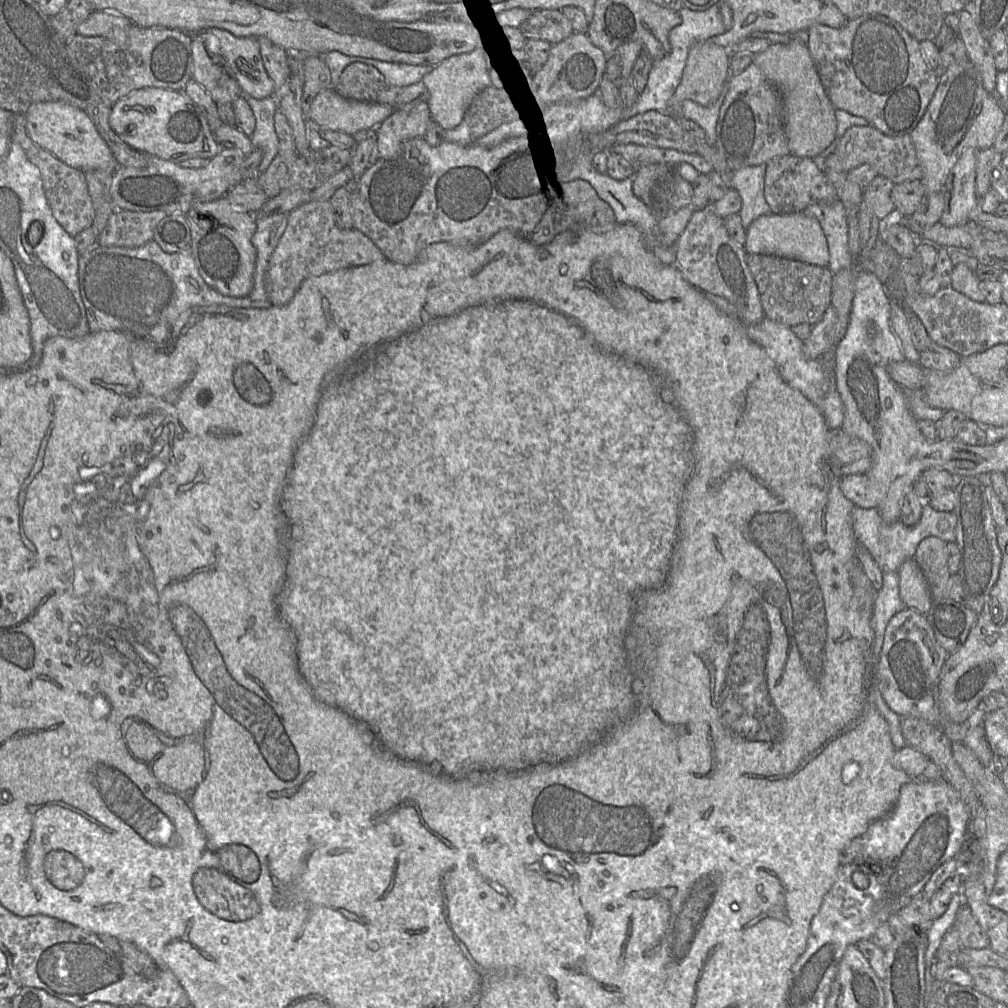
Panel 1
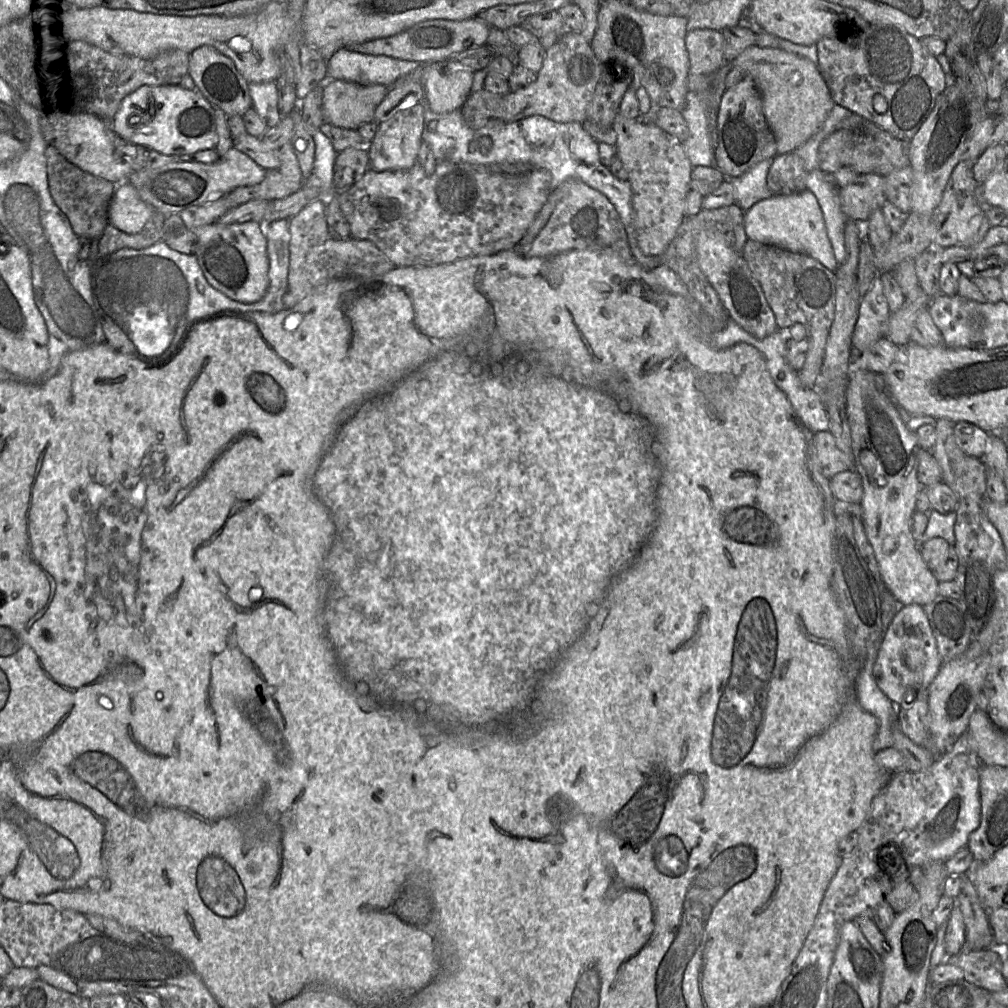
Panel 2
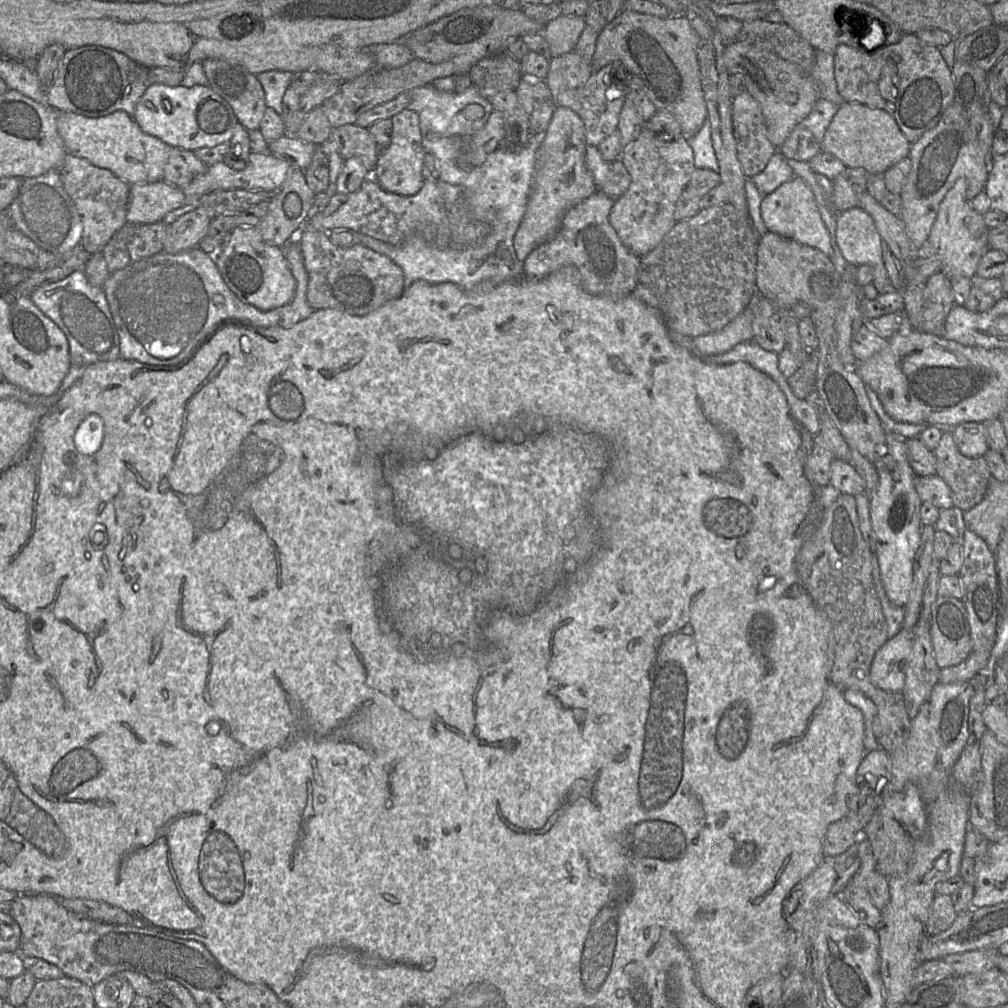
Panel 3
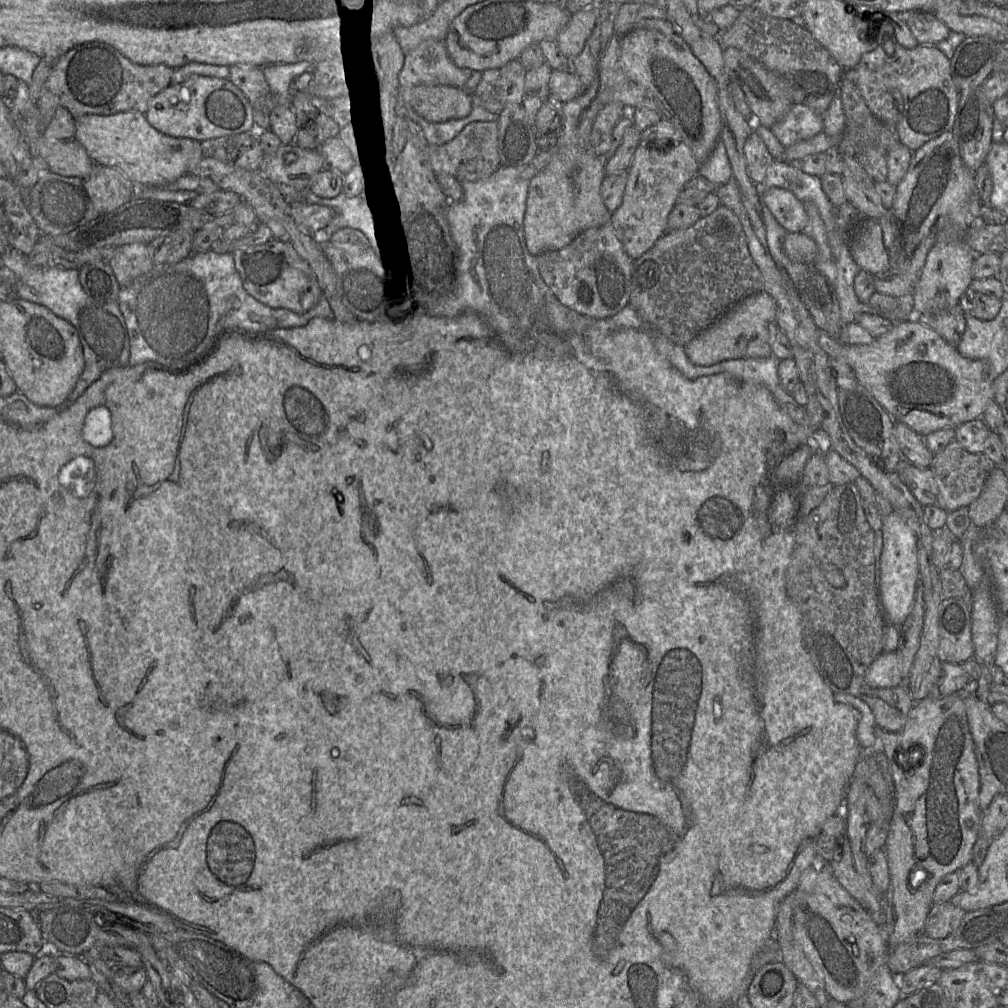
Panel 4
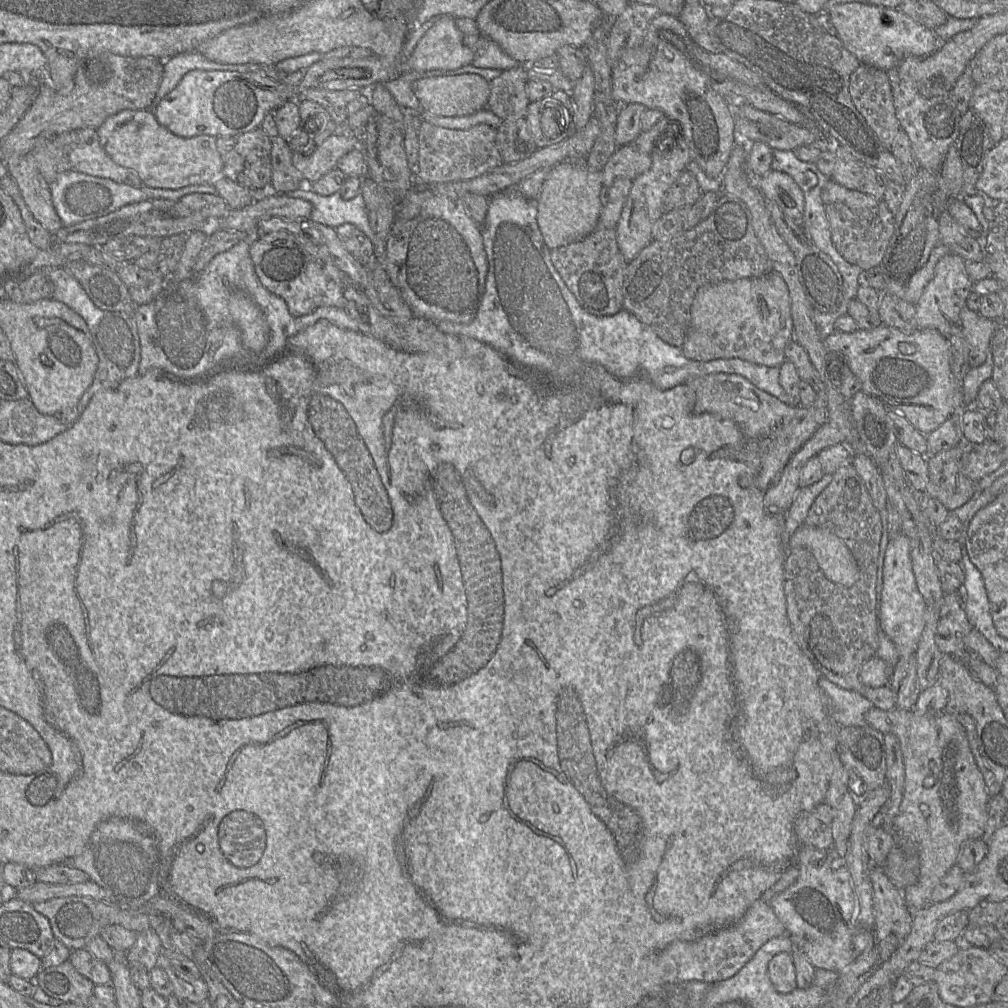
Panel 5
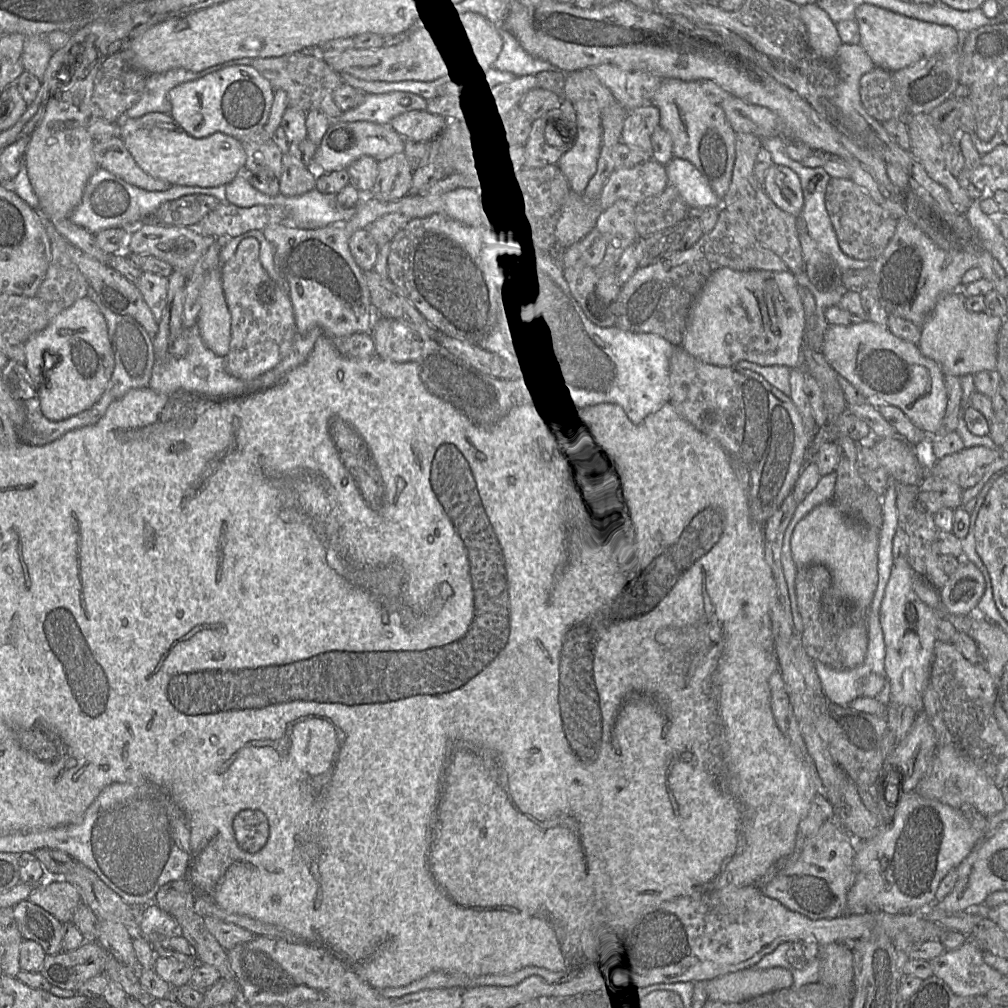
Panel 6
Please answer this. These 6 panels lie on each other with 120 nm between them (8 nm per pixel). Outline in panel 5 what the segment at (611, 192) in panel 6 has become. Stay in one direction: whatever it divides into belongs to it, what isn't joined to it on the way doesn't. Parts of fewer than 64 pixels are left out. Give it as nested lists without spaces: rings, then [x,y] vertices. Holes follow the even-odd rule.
[[[627,144],[616,148],[602,170],[602,183],[611,185],[619,178],[633,181],[645,173],[652,165],[652,157],[640,152],[633,145]]]

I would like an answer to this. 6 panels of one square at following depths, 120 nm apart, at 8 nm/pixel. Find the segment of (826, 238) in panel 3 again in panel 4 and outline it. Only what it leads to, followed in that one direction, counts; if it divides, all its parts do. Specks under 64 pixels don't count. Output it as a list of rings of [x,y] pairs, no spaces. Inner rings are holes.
[[[764,187],[763,203],[789,233],[803,232],[808,223],[804,202],[784,188]]]

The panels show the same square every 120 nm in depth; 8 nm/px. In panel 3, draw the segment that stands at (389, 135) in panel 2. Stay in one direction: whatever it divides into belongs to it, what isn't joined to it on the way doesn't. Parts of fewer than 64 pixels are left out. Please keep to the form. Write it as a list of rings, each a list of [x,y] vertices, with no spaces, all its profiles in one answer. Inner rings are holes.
[[[404,109],[393,116],[391,120],[391,143],[379,151],[377,163],[371,176],[387,192],[401,196],[413,196],[425,182],[422,169],[426,152],[422,145],[419,116],[412,110]]]

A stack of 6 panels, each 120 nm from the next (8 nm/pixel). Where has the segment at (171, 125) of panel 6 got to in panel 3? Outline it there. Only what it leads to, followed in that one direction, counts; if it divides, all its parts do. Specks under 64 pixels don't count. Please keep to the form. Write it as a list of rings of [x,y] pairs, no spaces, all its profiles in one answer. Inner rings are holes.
[[[115,111],[100,117],[59,112],[57,130],[68,154],[108,169],[131,185],[163,180],[165,166],[174,149],[159,138],[143,132],[132,115],[125,111]]]

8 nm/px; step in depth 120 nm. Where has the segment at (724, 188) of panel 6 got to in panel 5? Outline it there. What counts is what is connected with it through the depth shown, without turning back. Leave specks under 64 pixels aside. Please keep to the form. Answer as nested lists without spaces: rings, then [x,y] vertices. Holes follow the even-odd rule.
[[[659,14],[650,22],[644,41],[635,48],[626,49],[612,67],[613,97],[620,105],[639,103],[647,109],[661,110],[666,117],[679,122],[677,133],[688,145],[692,161],[708,177],[719,180],[738,141],[733,109],[715,91],[715,81],[709,72],[660,37],[663,30],[690,40],[685,25],[678,17]]]

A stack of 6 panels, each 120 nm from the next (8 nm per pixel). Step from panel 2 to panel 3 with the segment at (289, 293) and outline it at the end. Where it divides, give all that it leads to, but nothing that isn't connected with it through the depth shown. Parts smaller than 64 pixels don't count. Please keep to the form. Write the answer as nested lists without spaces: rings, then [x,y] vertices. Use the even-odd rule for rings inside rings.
[[[300,230],[295,239],[301,249],[304,266],[308,273],[307,302],[314,310],[333,308],[353,315],[366,315],[400,297],[405,289],[402,269],[389,257],[366,246],[356,244],[340,247],[329,240],[325,231],[320,230]]]

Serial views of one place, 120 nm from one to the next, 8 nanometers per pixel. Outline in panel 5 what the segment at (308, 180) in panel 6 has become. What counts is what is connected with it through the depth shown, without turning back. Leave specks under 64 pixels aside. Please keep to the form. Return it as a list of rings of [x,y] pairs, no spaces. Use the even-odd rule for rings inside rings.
[[[277,135],[271,138],[271,143],[272,177],[270,186],[276,193],[282,194],[298,189],[305,182],[301,173],[293,165],[293,152],[289,141]]]

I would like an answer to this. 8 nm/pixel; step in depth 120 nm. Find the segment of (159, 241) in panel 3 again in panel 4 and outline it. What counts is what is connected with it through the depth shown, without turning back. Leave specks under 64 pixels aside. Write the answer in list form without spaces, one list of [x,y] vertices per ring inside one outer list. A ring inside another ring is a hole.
[[[145,243],[116,247],[115,255],[109,265],[121,287],[130,286],[155,266]]]

